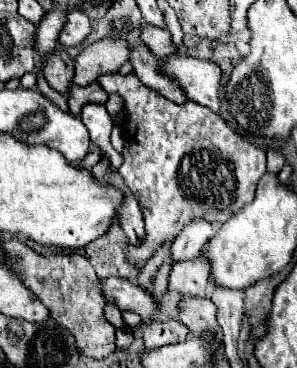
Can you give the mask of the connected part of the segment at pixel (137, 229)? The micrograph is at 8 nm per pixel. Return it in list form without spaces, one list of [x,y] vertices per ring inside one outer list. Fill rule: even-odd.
[[[112,173],[112,177],[110,177],[108,183],[110,183],[110,185],[116,185],[118,189],[124,191],[124,205],[120,207],[120,217],[118,217],[118,221],[120,221],[120,225],[122,225],[128,241],[132,241],[134,245],[138,245],[138,243],[142,241],[142,237],[144,237],[144,217],[142,217],[140,205],[138,205],[138,201],[132,197],[130,189],[124,185],[124,181],[122,181],[122,177],[120,177],[118,173]]]

